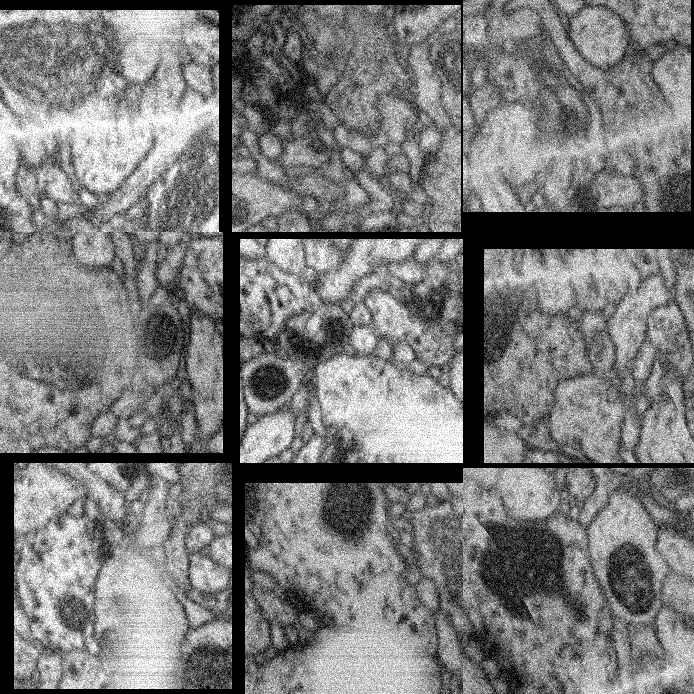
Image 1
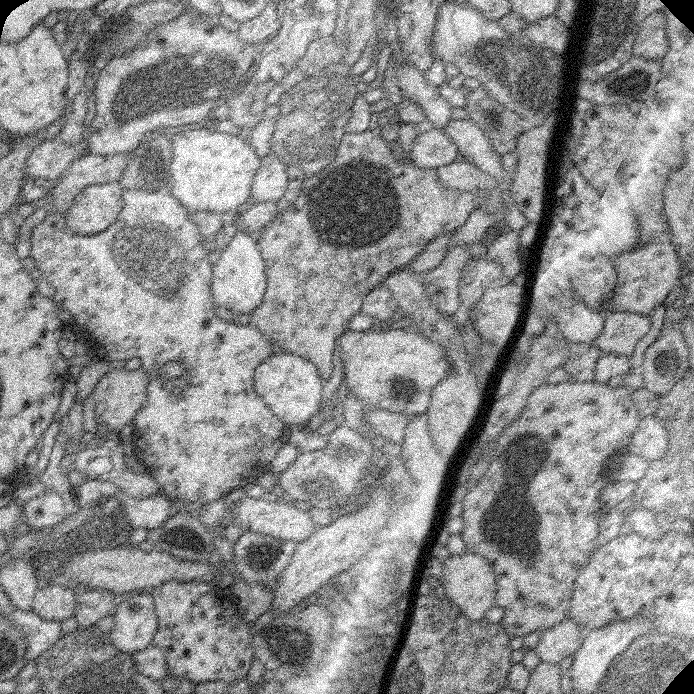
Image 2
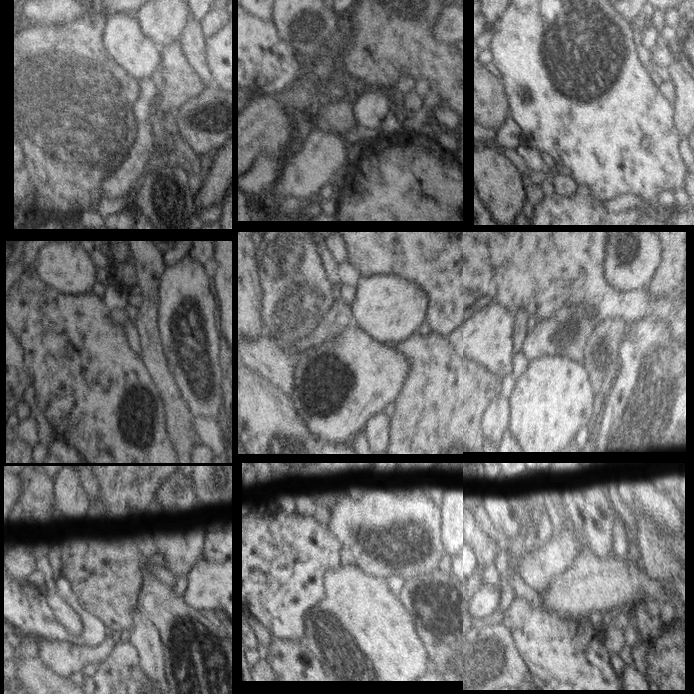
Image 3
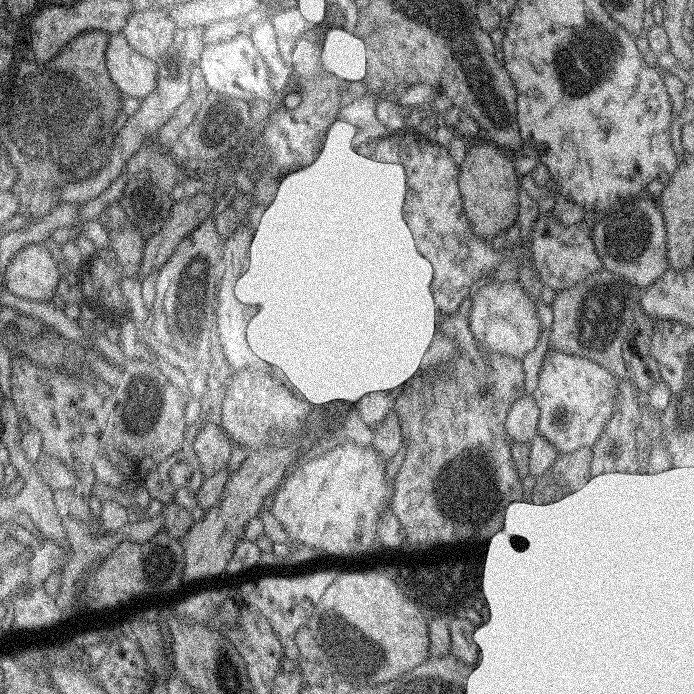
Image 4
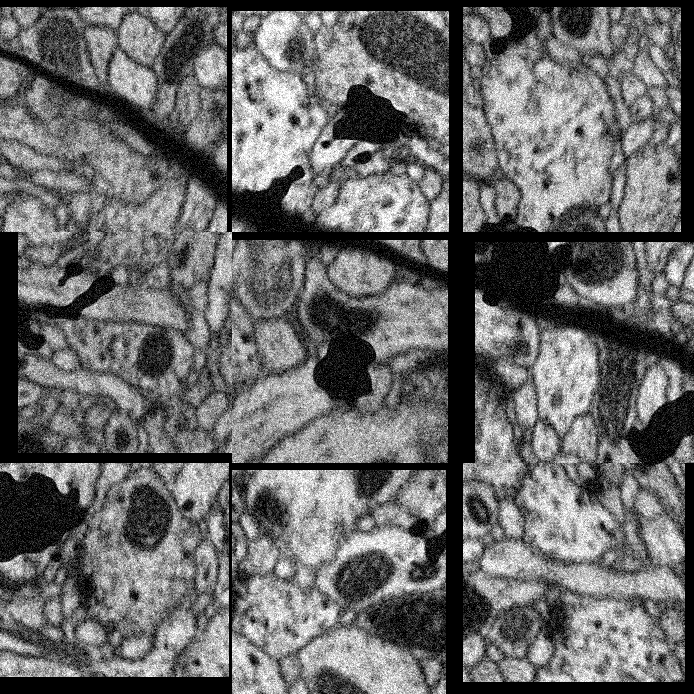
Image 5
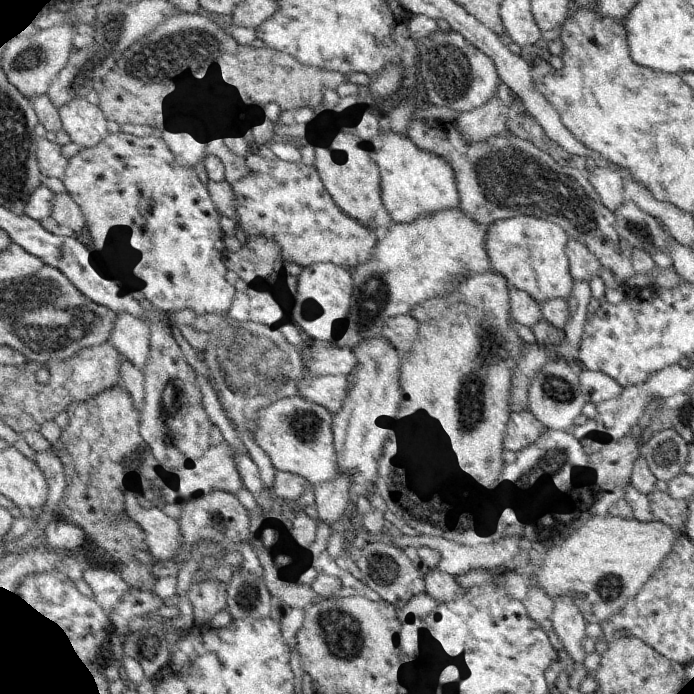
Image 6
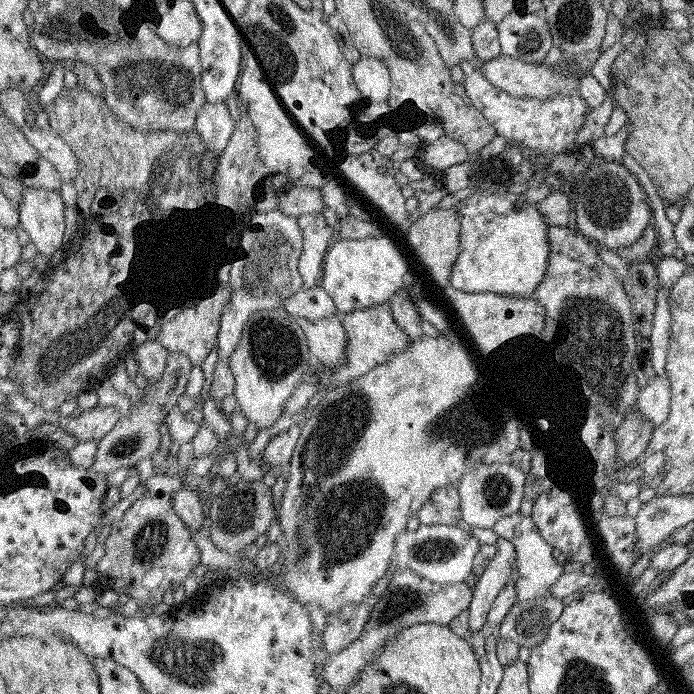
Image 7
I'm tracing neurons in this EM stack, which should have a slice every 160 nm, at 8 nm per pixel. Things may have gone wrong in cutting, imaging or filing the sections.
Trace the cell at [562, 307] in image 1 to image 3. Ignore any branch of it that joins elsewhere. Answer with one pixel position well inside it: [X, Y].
[70, 498]

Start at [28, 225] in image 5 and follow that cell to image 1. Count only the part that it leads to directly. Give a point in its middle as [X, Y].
[529, 493]

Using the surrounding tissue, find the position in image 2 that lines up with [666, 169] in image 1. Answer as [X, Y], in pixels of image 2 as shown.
[341, 244]

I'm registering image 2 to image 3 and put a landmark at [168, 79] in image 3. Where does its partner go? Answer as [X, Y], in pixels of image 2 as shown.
[274, 688]

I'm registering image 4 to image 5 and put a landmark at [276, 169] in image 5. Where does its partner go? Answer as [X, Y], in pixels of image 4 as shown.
[317, 124]

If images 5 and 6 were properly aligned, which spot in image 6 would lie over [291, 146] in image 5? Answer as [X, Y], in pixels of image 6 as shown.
[167, 192]

